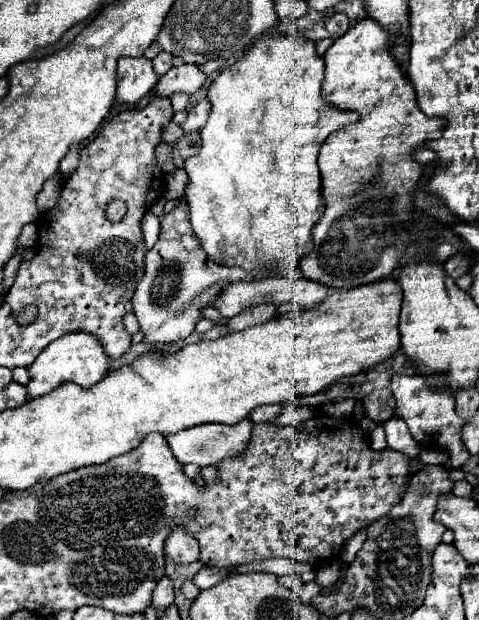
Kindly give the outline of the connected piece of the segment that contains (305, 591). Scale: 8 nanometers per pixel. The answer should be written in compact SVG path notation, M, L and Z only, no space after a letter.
M311 581L311 583L303 583L301 587L297 587L297 589L295 589L295 593L301 597L301 601L311 603L311 599L313 599L315 595L319 595L319 593L321 593L321 587L319 587L315 581Z

